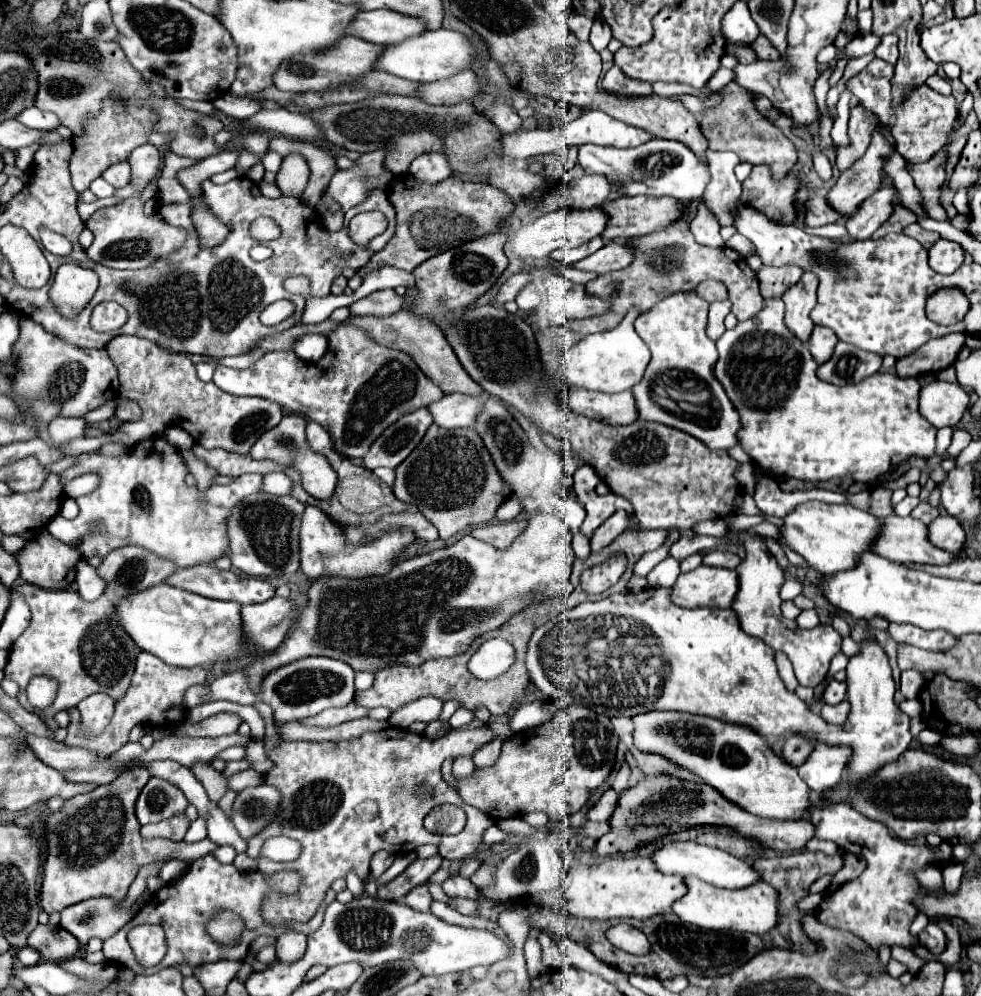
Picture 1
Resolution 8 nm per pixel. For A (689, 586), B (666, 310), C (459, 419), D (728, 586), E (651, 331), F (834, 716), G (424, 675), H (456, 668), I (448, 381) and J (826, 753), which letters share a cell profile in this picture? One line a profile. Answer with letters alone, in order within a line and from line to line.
A D
B E
C
F
G H
I
J

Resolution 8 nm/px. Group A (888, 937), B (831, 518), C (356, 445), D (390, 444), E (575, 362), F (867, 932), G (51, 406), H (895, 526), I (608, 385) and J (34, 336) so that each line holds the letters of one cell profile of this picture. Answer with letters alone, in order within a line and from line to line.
A F
B
C
D
E I
G J
H

